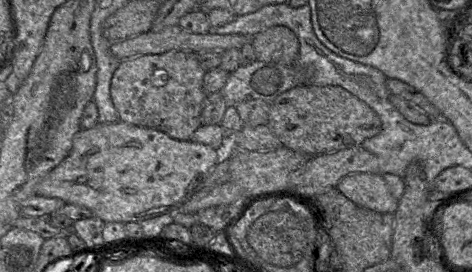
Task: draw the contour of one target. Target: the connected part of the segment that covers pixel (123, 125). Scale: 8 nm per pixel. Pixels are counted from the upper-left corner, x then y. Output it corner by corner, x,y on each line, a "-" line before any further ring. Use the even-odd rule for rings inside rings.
121,120
97,123
90,129
80,129
74,135
69,155
36,185
35,194
88,208
104,223
139,223
162,214
177,213
203,187
206,175
219,162
223,152
191,140
176,140
160,130

